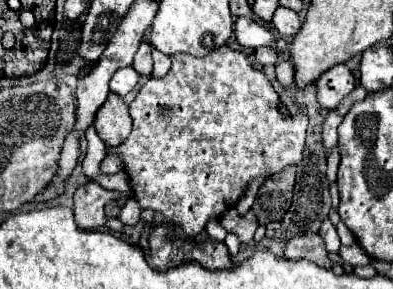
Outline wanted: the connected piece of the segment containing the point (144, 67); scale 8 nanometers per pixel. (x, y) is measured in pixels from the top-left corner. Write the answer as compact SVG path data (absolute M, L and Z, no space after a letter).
M141 42L137 54L135 54L135 62L133 62L133 68L141 74L141 76L151 76L153 72L153 60L151 60L151 52L153 52L153 46L147 44L147 42Z

